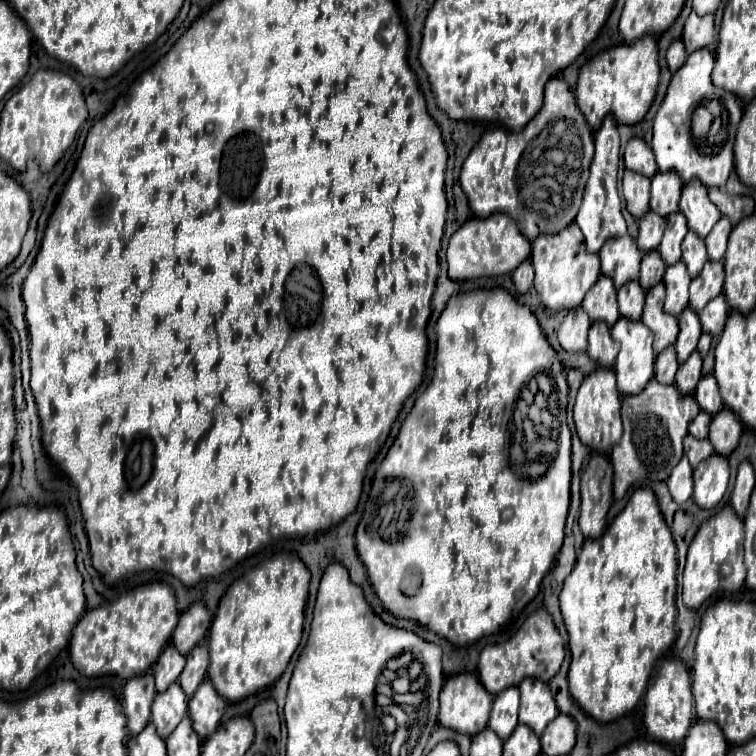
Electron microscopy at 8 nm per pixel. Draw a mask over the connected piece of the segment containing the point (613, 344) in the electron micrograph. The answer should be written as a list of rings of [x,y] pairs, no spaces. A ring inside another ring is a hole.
[[[594,322],[588,334],[588,356],[602,368],[612,368],[618,356],[618,342],[612,340],[610,328],[604,322]]]

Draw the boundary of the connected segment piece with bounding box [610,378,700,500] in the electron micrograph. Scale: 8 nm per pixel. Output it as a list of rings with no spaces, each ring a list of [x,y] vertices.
[[[656,378],[636,396],[626,396],[622,400],[622,422],[624,434],[618,446],[610,454],[614,468],[612,494],[614,500],[624,498],[632,482],[636,480],[666,480],[672,468],[682,458],[682,440],[688,434],[688,424],[700,412],[692,396],[682,398],[676,386],[664,386]]]

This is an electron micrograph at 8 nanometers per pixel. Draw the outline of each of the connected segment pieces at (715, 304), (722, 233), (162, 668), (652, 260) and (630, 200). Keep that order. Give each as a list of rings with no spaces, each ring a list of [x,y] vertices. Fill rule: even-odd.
[[[720,294],[714,300],[710,300],[706,308],[700,312],[702,332],[718,336],[726,324],[726,318],[728,318],[728,304],[726,304],[724,294]]]
[[[720,218],[716,228],[712,228],[712,232],[706,238],[706,252],[710,260],[724,260],[730,230],[732,230],[732,224],[726,218]]]
[[[168,646],[160,654],[158,662],[154,664],[154,678],[156,678],[156,690],[158,692],[168,690],[168,686],[178,680],[180,672],[184,670],[184,662],[186,662],[186,658],[174,646]]]
[[[646,252],[642,258],[642,268],[640,268],[640,286],[644,290],[656,286],[662,282],[662,276],[666,272],[666,264],[660,258],[658,252]]]
[[[626,170],[622,180],[622,194],[626,200],[626,210],[634,218],[644,216],[644,212],[648,212],[650,202],[650,178]]]

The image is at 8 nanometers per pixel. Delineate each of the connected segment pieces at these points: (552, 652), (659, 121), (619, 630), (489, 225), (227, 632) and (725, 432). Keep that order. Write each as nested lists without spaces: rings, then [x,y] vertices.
[[[540,608],[526,618],[522,628],[510,640],[488,644],[482,650],[478,662],[478,678],[490,694],[498,694],[504,688],[518,686],[524,678],[538,678],[542,682],[548,682],[560,670],[564,654],[564,640],[552,622],[552,616]]]
[[[700,48],[696,52],[692,52],[686,60],[686,64],[674,72],[672,80],[670,80],[670,86],[668,86],[668,92],[666,92],[666,98],[654,118],[654,138],[652,138],[652,152],[654,152],[654,158],[656,158],[656,164],[658,164],[658,170],[660,172],[676,172],[684,182],[696,178],[700,180],[704,186],[716,186],[716,188],[722,188],[734,168],[734,150],[732,150],[732,144],[734,144],[734,134],[736,134],[736,128],[738,128],[738,122],[742,118],[742,104],[740,100],[730,94],[730,92],[724,92],[724,106],[728,110],[728,116],[730,116],[730,130],[726,134],[726,140],[722,144],[722,148],[716,152],[716,154],[700,154],[694,140],[692,140],[692,132],[690,132],[690,122],[692,122],[692,114],[694,110],[708,98],[716,98],[718,96],[718,90],[716,86],[712,84],[710,80],[710,74],[712,74],[712,68],[714,68],[714,56],[708,48]]]
[[[640,488],[600,540],[588,538],[584,542],[574,570],[564,580],[560,610],[570,634],[570,696],[600,724],[608,724],[636,708],[644,696],[654,662],[662,658],[676,640],[676,568],[676,544],[658,510],[656,496],[650,488]]]
[[[496,212],[484,220],[472,218],[464,226],[460,226],[448,244],[446,260],[448,260],[448,278],[454,282],[474,280],[482,276],[500,276],[510,274],[530,258],[530,242],[516,228],[516,222],[502,212]]]
[[[282,552],[273,555],[267,566],[256,566],[226,590],[208,634],[208,678],[222,698],[240,702],[284,674],[302,638],[308,584],[310,572],[304,562],[294,554]]]
[[[722,408],[710,424],[710,440],[712,446],[716,448],[718,456],[728,456],[736,446],[742,436],[742,424],[734,412],[728,408]]]

